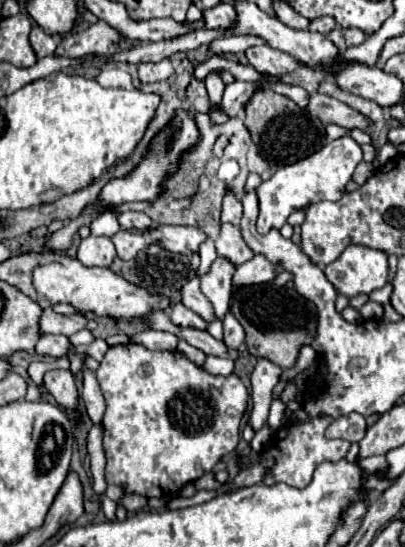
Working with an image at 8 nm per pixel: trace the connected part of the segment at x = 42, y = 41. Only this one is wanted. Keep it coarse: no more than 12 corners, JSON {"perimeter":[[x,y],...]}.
{"perimeter":[[35,24],[29,40],[37,58],[55,52],[61,34],[47,34]]}

